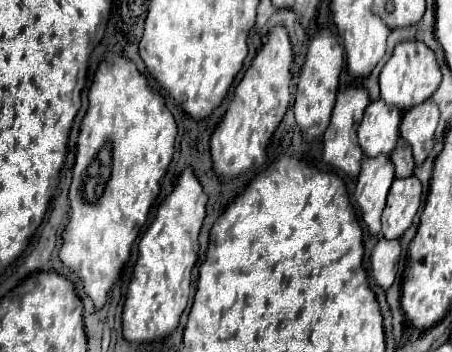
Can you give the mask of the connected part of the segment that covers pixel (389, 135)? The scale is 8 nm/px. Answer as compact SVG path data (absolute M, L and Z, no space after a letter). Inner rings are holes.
M375 100L367 106L365 116L357 128L359 146L365 156L391 154L399 140L399 124L403 110L387 106L383 100Z

